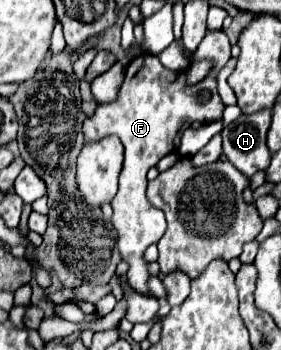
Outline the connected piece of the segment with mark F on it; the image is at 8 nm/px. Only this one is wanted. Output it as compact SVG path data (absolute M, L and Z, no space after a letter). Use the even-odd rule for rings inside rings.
M208 30L204 40L200 42L200 46L194 52L186 50L180 38L176 40L176 44L182 48L188 64L202 62L202 60L212 62L212 70L204 80L200 80L196 84L188 84L186 82L188 68L182 72L174 72L174 70L164 68L156 56L140 54L128 64L126 80L120 88L116 102L98 106L94 110L94 114L86 116L86 120L82 124L84 142L96 142L96 140L102 140L110 134L116 134L124 144L124 168L120 174L118 194L112 200L112 208L114 208L112 224L118 232L116 244L122 254L122 260L128 262L128 266L130 266L128 274L126 274L130 284L134 284L134 288L138 288L140 292L148 292L148 294L150 294L150 290L146 286L148 270L146 270L146 260L142 258L142 254L150 244L156 244L162 238L162 234L166 232L166 218L164 218L162 210L150 206L150 202L146 200L146 184L148 184L146 172L154 164L158 164L158 160L162 156L166 156L178 148L182 132L186 128L190 128L192 122L210 124L214 120L220 120L222 112L226 108L218 90L214 90L218 72L230 60L230 40L228 40L226 32L224 30ZM202 88L212 92L212 98L204 104L200 104L196 100L196 94Z

